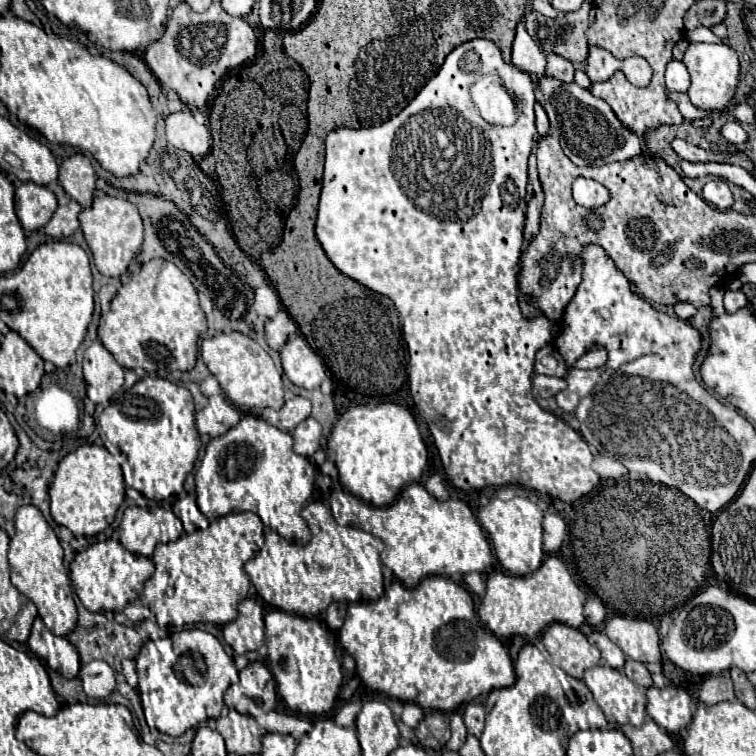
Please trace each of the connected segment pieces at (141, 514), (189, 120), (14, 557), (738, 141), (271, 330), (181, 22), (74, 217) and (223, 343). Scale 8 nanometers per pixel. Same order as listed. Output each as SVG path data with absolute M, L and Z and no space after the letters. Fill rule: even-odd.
M126 507L118 533L130 553L152 557L154 547L178 539L182 527L180 519L162 507Z
M186 107L166 117L166 139L176 149L188 151L192 157L204 157L210 151L210 129L198 123L194 113Z
M22 505L16 511L14 517L14 537L10 539L10 579L12 585L26 595L38 609L38 615L42 617L44 625L54 635L68 635L76 625L76 603L74 603L74 591L70 585L70 577L64 567L64 555L62 545L54 533L54 529L46 523L40 509L34 505Z
M727 122L720 133L729 143L735 146L739 146L748 140L747 133L737 122Z
M280 309L274 319L266 321L266 343L270 345L270 349L280 351L282 345L286 343L286 339L296 331L298 331L298 327L296 327L294 319L284 309Z
M180 1L166 23L164 35L146 49L144 61L164 87L178 93L182 103L200 109L222 75L254 57L254 53L256 35L242 17L228 15L220 3L212 3L204 13L196 13L186 1Z
M70 201L66 205L60 205L56 209L56 213L52 215L52 219L48 221L48 225L44 227L44 233L54 237L54 239L64 239L70 237L76 229L78 229L78 213L82 211L82 207L76 201Z
M240 331L220 333L208 337L200 345L202 359L210 373L218 379L226 397L242 411L250 411L252 407L272 407L280 409L284 405L284 385L282 375L276 371L272 357L248 335Z

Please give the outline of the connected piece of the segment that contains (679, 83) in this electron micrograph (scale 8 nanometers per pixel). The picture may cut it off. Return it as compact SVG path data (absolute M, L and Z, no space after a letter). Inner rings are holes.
M670 61L666 67L666 85L672 91L680 91L686 93L688 85L690 85L690 75L686 73L686 67L682 65L682 61Z

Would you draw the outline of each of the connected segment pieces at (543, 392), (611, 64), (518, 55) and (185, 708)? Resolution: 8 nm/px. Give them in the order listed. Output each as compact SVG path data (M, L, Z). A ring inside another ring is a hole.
M536 373L536 375L532 377L532 385L534 385L534 389L538 391L538 395L540 395L540 397L548 399L548 397L554 397L558 391L566 389L566 379Z
M592 45L586 59L586 75L590 81L606 81L614 71L618 71L618 59L610 51Z
M524 19L518 23L518 29L516 29L516 39L512 45L512 61L514 65L518 65L518 69L526 69L526 73L532 73L536 77L540 77L546 69L544 51L528 35L524 27Z
M184 629L158 641L156 649L164 661L146 657L146 649L140 649L136 657L136 673L140 679L138 693L148 726L170 737L178 737L206 719L216 719L224 707L224 691L238 677L238 669L220 641L202 629Z

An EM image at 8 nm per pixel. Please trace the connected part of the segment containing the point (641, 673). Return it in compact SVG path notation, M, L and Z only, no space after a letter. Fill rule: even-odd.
M626 659L626 665L624 665L624 675L630 677L636 685L640 687L652 687L652 677L648 673L648 669L640 663L640 661L634 661L634 659Z

